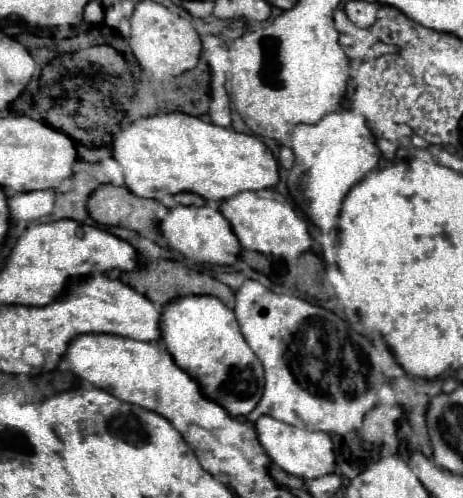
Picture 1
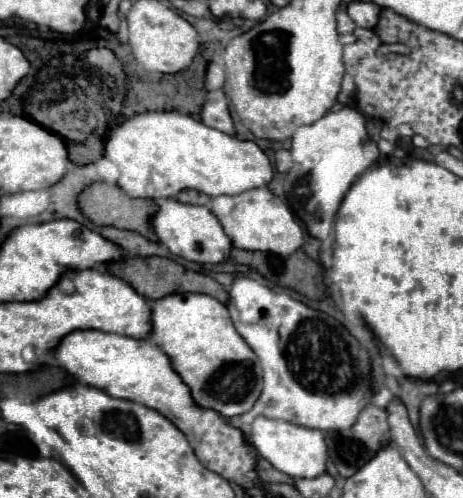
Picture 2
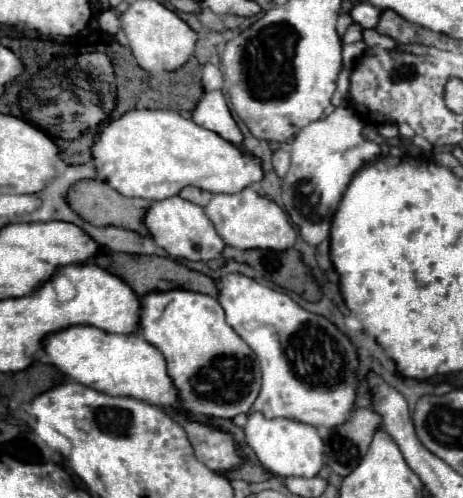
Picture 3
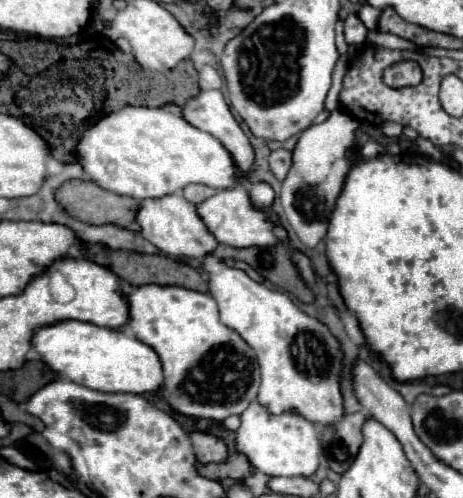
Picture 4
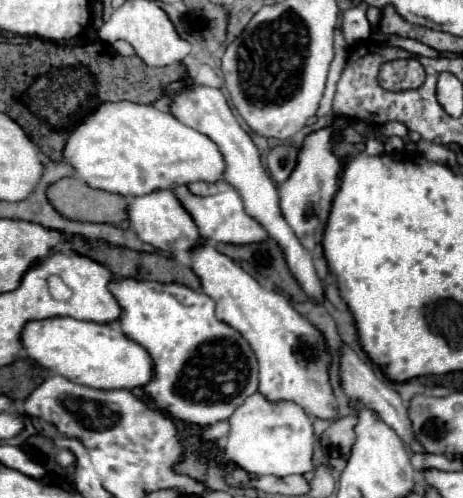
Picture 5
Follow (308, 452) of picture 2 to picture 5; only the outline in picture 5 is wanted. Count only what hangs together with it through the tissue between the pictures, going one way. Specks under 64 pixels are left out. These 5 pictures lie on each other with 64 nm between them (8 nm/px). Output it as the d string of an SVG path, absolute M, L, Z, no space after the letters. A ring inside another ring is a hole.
M254 392L244 400L236 412L228 418L230 432L224 444L226 460L236 462L240 468L252 474L268 474L268 476L304 476L314 468L314 428L308 414L292 402L270 402Z

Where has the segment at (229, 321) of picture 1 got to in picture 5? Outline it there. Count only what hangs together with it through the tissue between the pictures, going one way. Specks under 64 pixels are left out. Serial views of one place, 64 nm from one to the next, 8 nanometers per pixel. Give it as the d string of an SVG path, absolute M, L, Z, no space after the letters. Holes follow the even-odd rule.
M112 278L110 292L120 304L122 332L140 344L152 358L152 380L144 386L144 392L154 400L158 410L166 410L172 418L188 424L208 426L218 420L230 418L230 414L258 390L258 362L250 344L238 330L216 318L216 304L210 296L200 294L182 284L162 284L152 280Z

